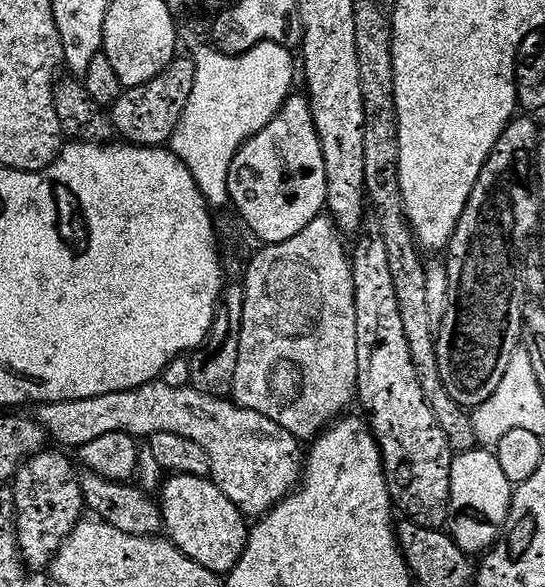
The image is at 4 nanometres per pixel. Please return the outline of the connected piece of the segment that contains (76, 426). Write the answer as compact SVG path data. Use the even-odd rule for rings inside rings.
M160 379L143 385L140 389L100 397L84 397L80 401L49 401L46 405L38 406L37 420L52 442L60 441L63 445L75 445L74 447L93 443L93 439L101 439L101 435L114 437L121 433L127 433L136 439L150 439L158 433L172 433L185 439L193 439L193 443L205 447L205 455L209 455L210 480L214 481L215 486L251 519L262 518L291 496L300 484L301 474L305 469L304 454L299 454L300 438L285 431L285 427L273 423L273 419L241 407L235 404L234 400L210 397L197 388L182 389L179 385L166 385L165 382L166 380Z

